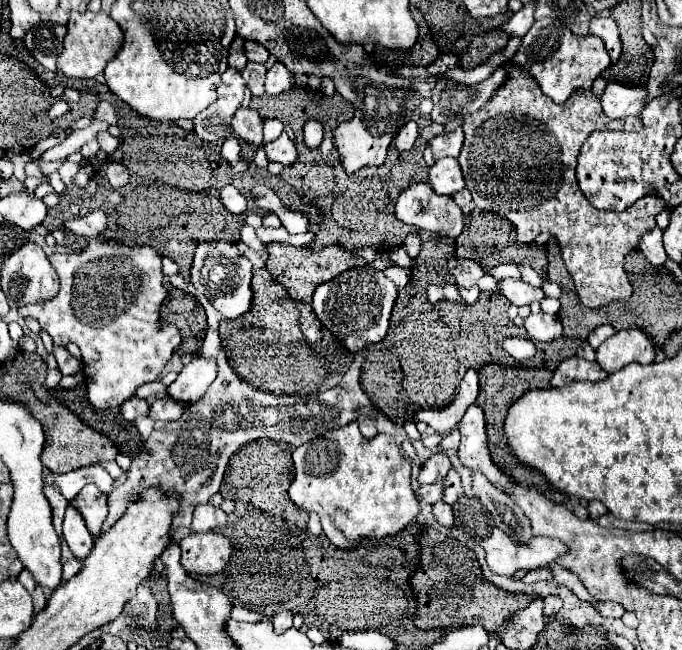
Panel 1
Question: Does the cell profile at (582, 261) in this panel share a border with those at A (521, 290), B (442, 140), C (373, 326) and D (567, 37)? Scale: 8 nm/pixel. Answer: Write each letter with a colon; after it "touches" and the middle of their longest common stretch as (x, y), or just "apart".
A: apart
B: touches (463, 140)
C: apart
D: touches (541, 89)

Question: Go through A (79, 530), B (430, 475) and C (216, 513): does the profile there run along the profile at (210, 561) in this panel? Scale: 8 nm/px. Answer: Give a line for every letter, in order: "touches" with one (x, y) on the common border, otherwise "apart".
A: apart
B: apart
C: touches (202, 532)

